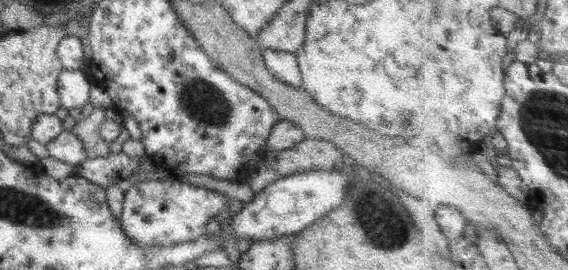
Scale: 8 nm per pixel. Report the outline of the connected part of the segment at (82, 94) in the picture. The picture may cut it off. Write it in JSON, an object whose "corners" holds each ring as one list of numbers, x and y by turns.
{"corners":[[62,70,58,78,58,95,62,107,72,109,81,108,90,99,92,81,88,72,80,70]]}

